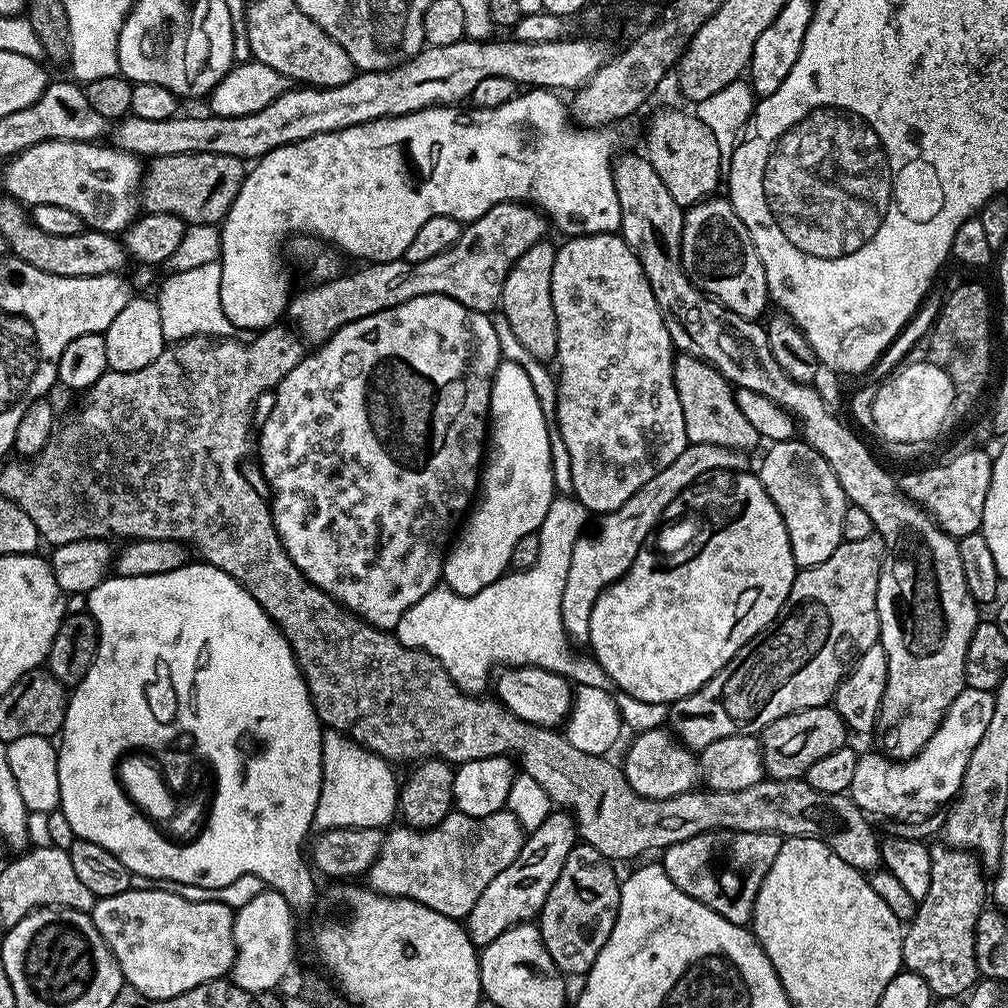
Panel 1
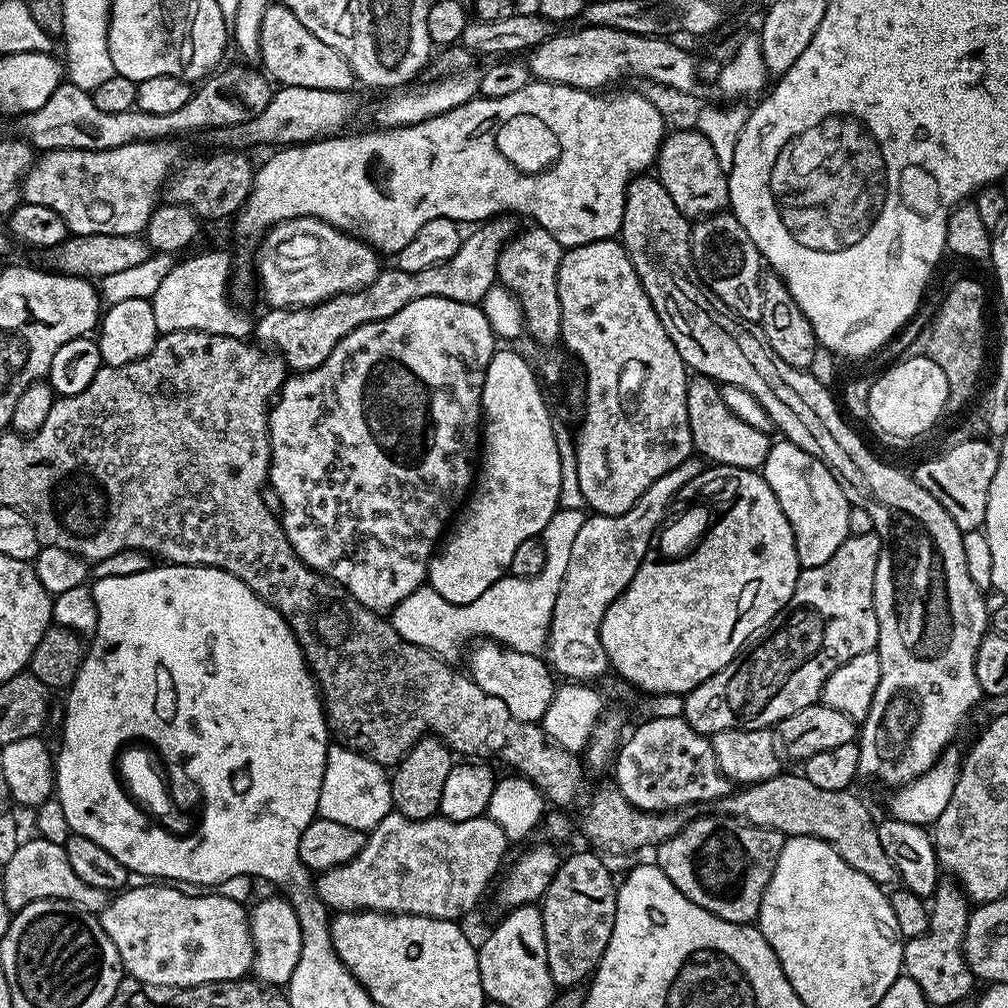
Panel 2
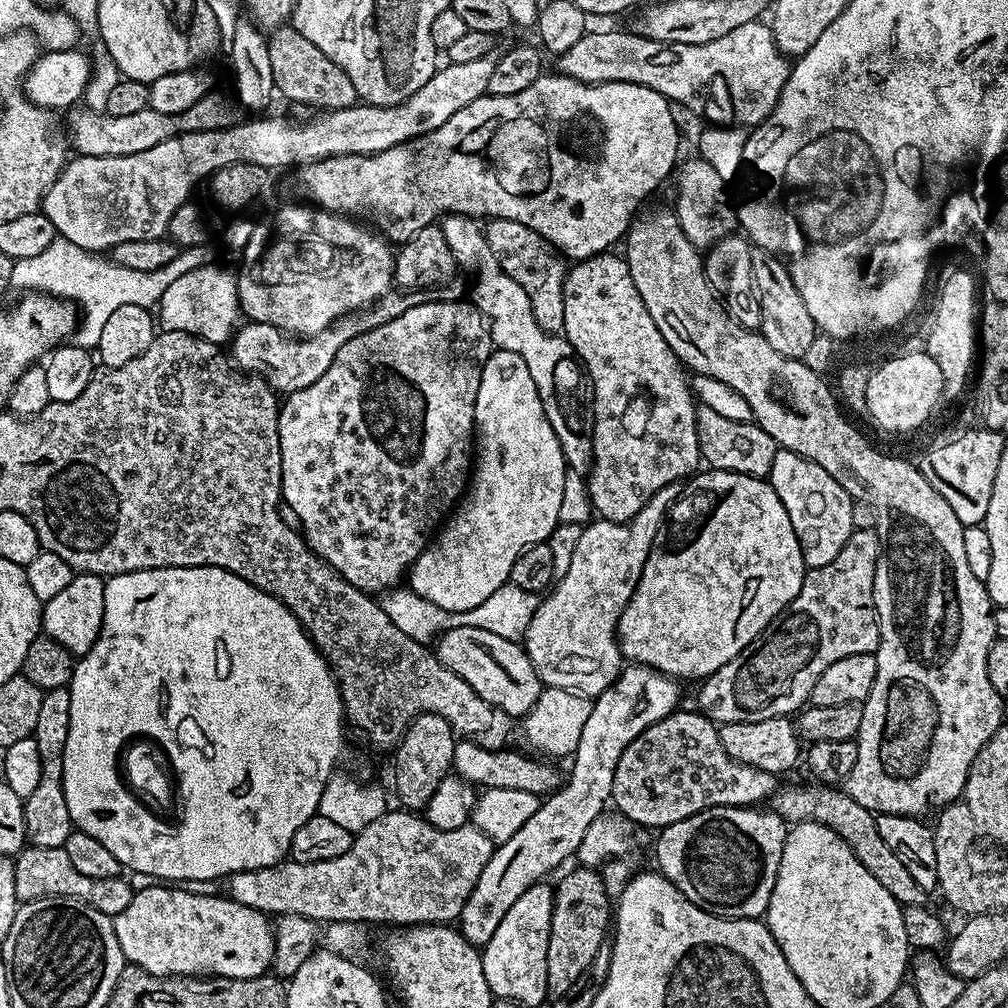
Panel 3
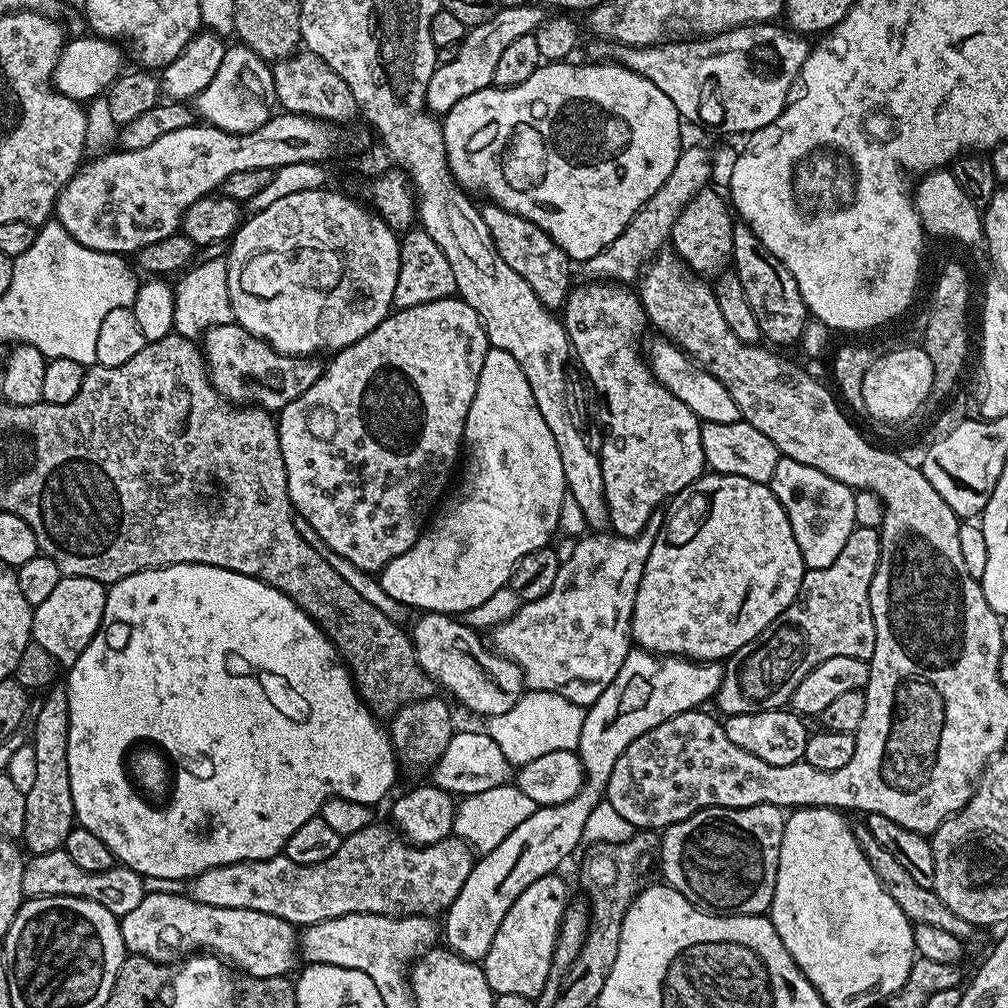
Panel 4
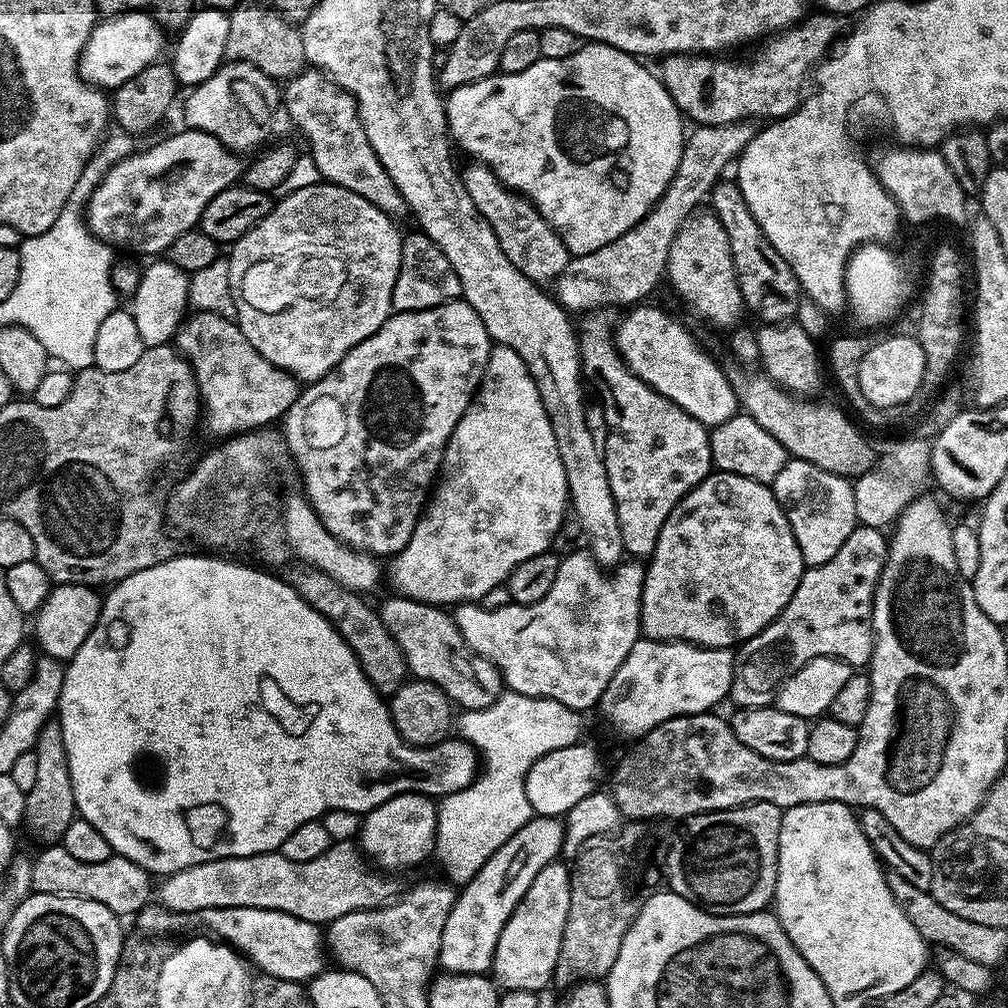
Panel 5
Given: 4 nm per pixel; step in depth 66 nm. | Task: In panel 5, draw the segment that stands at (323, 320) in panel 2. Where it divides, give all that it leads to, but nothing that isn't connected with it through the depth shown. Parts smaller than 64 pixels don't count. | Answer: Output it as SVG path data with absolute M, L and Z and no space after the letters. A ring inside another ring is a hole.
M193 311L175 332L174 347L196 374L196 385L202 401L202 424L214 435L220 436L216 438L228 438L233 434L275 425L301 394L302 388L296 377L286 370L275 368L269 360L262 358L262 354L258 354L258 350L246 342L246 334L242 334L235 319L214 312Z

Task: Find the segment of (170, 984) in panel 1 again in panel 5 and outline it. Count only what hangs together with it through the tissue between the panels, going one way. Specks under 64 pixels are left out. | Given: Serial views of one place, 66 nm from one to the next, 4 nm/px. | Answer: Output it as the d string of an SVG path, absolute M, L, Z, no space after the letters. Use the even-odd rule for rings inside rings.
M149 902L144 909L136 913L134 923L143 935L153 938L165 938L175 932L184 932L187 928L196 928L201 924L205 933L215 939L232 945L241 956L252 961L260 971L270 974L279 980L294 980L297 982L311 982L315 976L325 971L324 956L326 957L326 940L322 935L321 925L311 924L302 918L294 918L294 914L286 914L278 910L262 910L254 906L234 906L233 908L211 908L201 912L171 912L159 902Z

